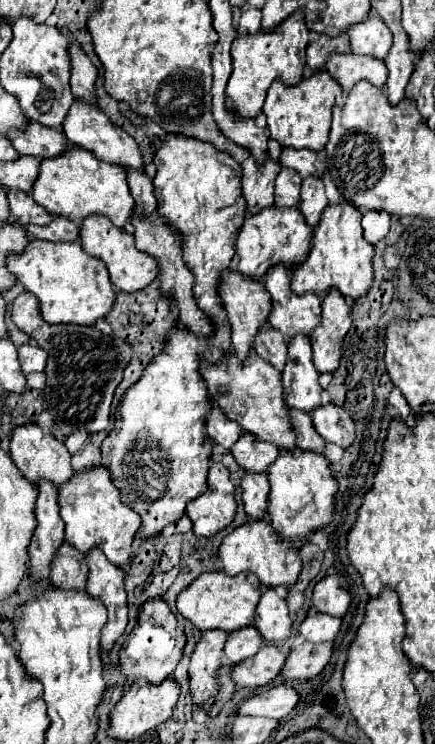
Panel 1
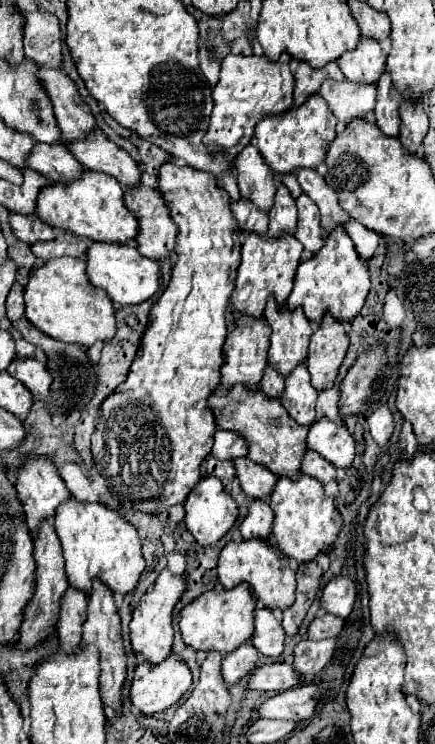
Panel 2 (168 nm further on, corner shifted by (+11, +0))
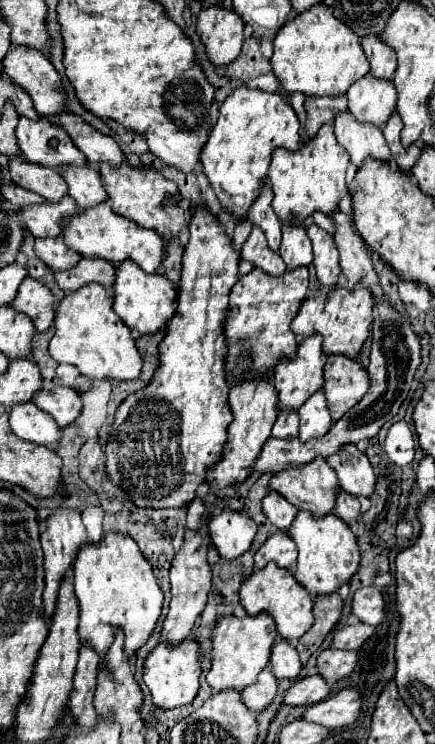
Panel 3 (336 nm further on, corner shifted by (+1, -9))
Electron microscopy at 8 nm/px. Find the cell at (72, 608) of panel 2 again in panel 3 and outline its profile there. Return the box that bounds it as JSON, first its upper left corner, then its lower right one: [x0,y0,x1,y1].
[70,645,100,725]

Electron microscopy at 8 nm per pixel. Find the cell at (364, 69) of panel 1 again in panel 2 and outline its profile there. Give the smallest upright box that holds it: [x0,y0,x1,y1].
[318,80,376,126]

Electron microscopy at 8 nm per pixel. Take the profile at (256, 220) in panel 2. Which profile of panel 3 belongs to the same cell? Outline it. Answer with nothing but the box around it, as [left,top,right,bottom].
[242,225,286,277]

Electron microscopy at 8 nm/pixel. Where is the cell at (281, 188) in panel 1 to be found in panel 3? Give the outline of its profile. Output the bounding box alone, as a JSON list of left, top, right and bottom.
[278,225,312,269]

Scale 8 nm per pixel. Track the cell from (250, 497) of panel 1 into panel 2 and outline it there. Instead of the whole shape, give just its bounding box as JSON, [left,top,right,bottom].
[240,500,274,540]

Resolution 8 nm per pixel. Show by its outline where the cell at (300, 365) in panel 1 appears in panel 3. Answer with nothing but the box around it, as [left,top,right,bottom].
[298,389,332,441]

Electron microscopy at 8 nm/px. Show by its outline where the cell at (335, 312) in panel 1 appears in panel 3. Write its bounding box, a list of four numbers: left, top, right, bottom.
[322,355,368,421]

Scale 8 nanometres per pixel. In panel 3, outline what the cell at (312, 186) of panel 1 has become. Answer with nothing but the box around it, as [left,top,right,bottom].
[306,223,340,287]

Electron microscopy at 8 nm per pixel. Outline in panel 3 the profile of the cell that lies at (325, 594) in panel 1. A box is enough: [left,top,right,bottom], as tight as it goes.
[352,585,384,625]

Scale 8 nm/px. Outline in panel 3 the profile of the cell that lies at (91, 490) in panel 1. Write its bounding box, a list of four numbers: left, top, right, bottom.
[72,531,164,657]

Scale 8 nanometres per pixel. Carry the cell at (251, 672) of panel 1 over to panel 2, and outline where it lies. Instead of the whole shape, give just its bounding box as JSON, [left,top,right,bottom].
[250,662,300,692]

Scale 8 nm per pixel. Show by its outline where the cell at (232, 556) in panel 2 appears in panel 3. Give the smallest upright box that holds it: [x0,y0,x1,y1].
[240,561,314,641]

